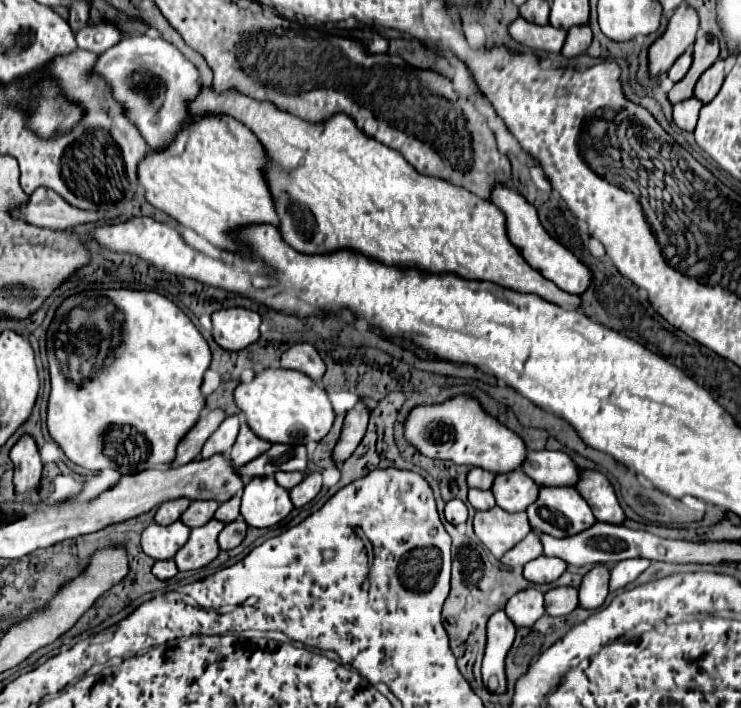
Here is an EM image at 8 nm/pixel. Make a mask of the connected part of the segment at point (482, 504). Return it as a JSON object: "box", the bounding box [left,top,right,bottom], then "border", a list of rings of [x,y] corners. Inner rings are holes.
{"box":[469,489,495,509],"border":[[[469,489],[469,503],[475,509],[491,509],[495,507],[495,497],[491,491],[483,491],[483,489]]]}

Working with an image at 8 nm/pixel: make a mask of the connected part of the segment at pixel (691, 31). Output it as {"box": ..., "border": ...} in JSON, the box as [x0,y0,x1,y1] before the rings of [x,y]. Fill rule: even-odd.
{"box":[649,5,699,77],"border":[[[681,5],[673,17],[669,19],[669,25],[665,33],[649,47],[649,77],[659,77],[661,73],[669,71],[671,65],[677,61],[679,55],[685,53],[685,49],[695,41],[699,29],[699,17],[689,5]]]}

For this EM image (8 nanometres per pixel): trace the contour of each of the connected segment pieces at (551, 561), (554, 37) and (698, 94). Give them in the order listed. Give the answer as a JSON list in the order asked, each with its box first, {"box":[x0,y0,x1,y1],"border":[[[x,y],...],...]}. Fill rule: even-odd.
[{"box":[523,555,567,585],"border":[[[541,555],[541,557],[537,557],[537,559],[533,559],[533,561],[529,561],[525,565],[523,577],[527,581],[531,581],[531,583],[537,583],[537,585],[553,583],[553,581],[557,581],[565,573],[565,569],[567,569],[565,561],[561,561],[557,557]]]},{"box":[509,19,567,53],"border":[[[515,19],[511,25],[509,25],[509,35],[533,49],[533,51],[549,51],[549,53],[559,53],[563,43],[565,43],[565,37],[567,37],[567,31],[561,31],[561,29],[555,29],[551,25],[545,25],[545,27],[539,27],[535,23],[529,23],[525,19]]]},{"box":[695,59,725,103],"border":[[[717,59],[697,81],[695,85],[695,99],[699,99],[701,103],[709,103],[721,89],[723,85],[723,79],[725,79],[725,73],[723,73],[723,67],[725,67],[725,61],[723,59]]]}]

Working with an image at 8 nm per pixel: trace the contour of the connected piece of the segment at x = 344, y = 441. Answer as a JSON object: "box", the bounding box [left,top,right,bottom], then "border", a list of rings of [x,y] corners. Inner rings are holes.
{"box":[333,403,369,467],"border":[[[357,403],[345,417],[343,423],[343,431],[341,431],[341,439],[333,449],[333,461],[337,467],[341,467],[349,455],[355,453],[355,449],[359,447],[365,429],[367,429],[367,419],[369,419],[369,411],[363,403]]]}

